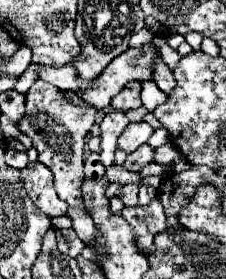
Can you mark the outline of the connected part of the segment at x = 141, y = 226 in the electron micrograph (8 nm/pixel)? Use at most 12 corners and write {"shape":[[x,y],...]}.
{"shape":[[155,198],[147,208],[123,208],[135,230],[135,244],[155,252],[155,234],[167,230],[165,212]]}

